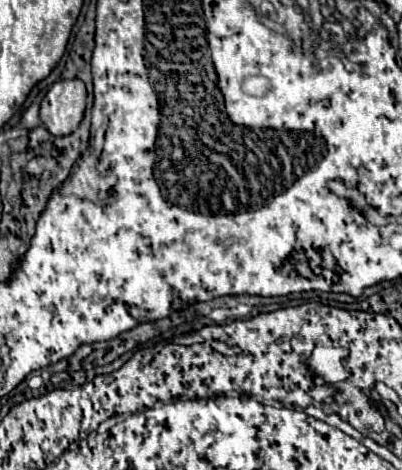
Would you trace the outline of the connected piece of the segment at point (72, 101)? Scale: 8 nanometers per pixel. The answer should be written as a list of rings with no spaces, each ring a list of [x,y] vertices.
[[[58,79],[40,103],[40,119],[52,135],[72,133],[86,109],[86,87],[80,79]]]

